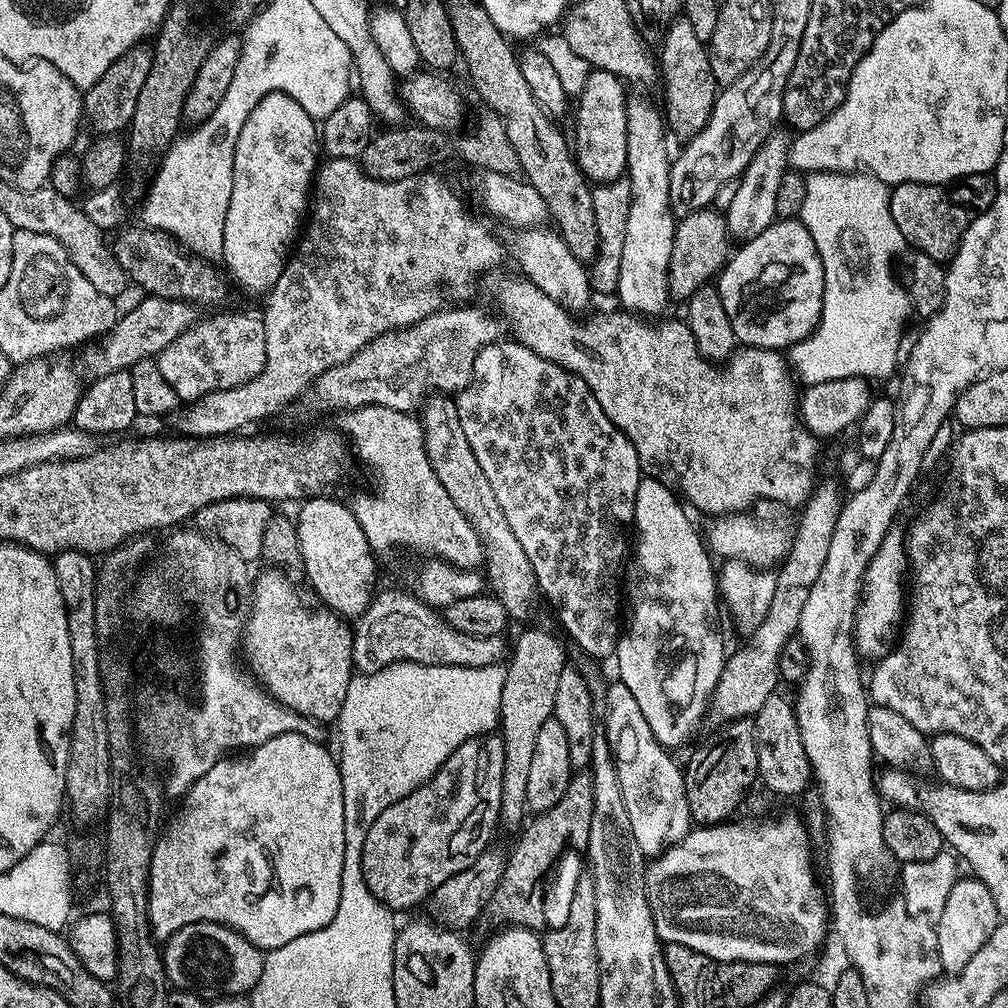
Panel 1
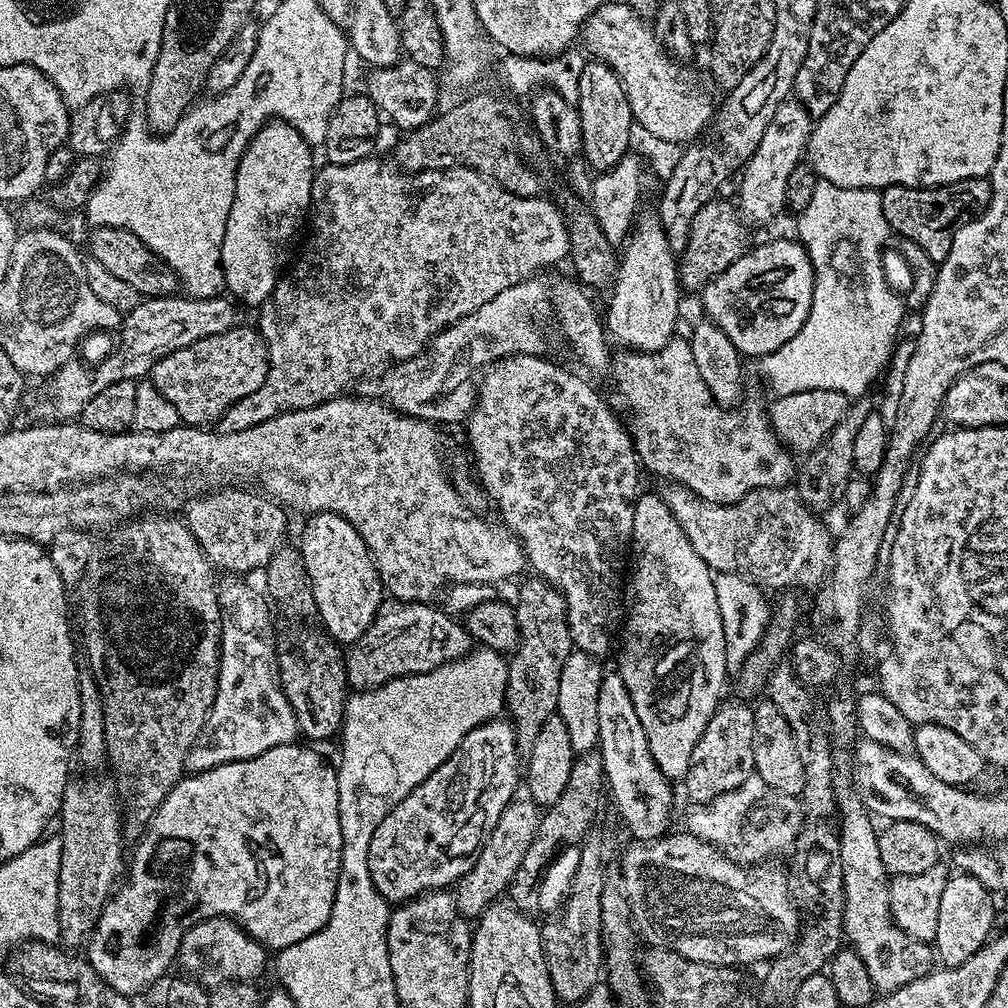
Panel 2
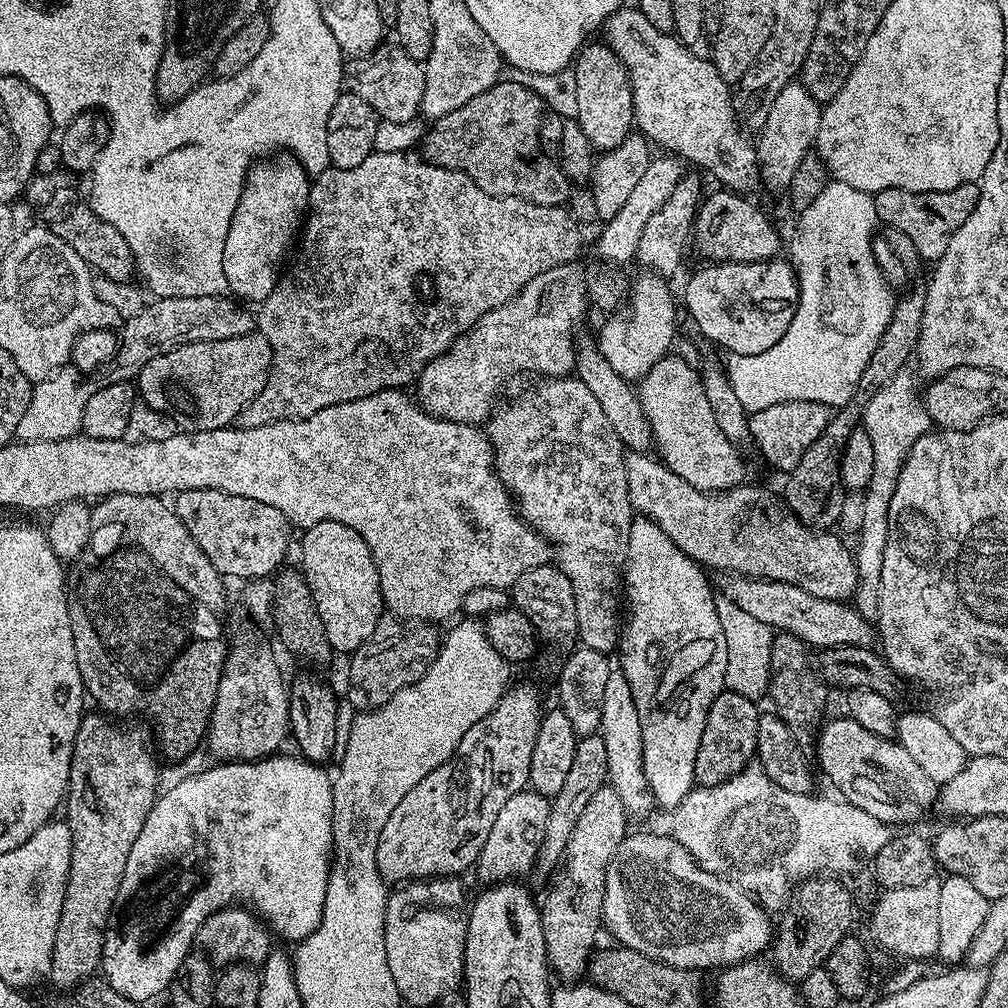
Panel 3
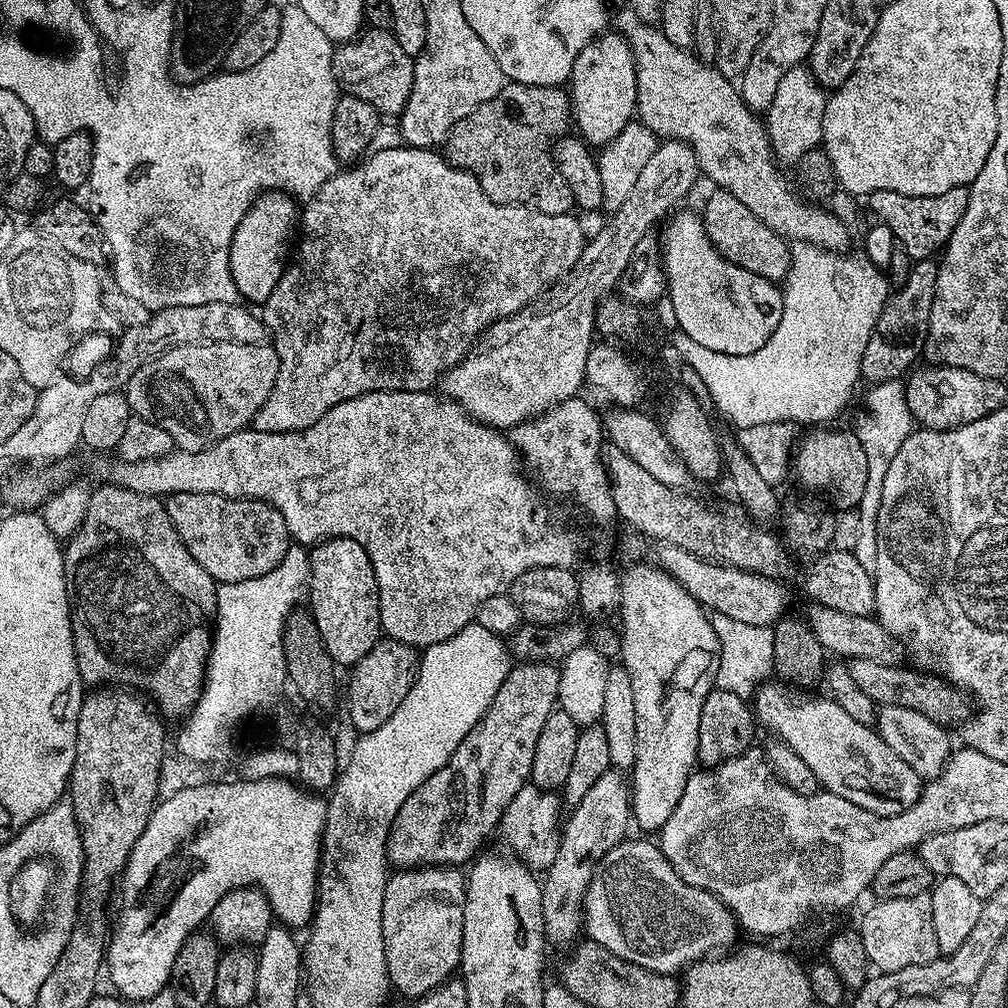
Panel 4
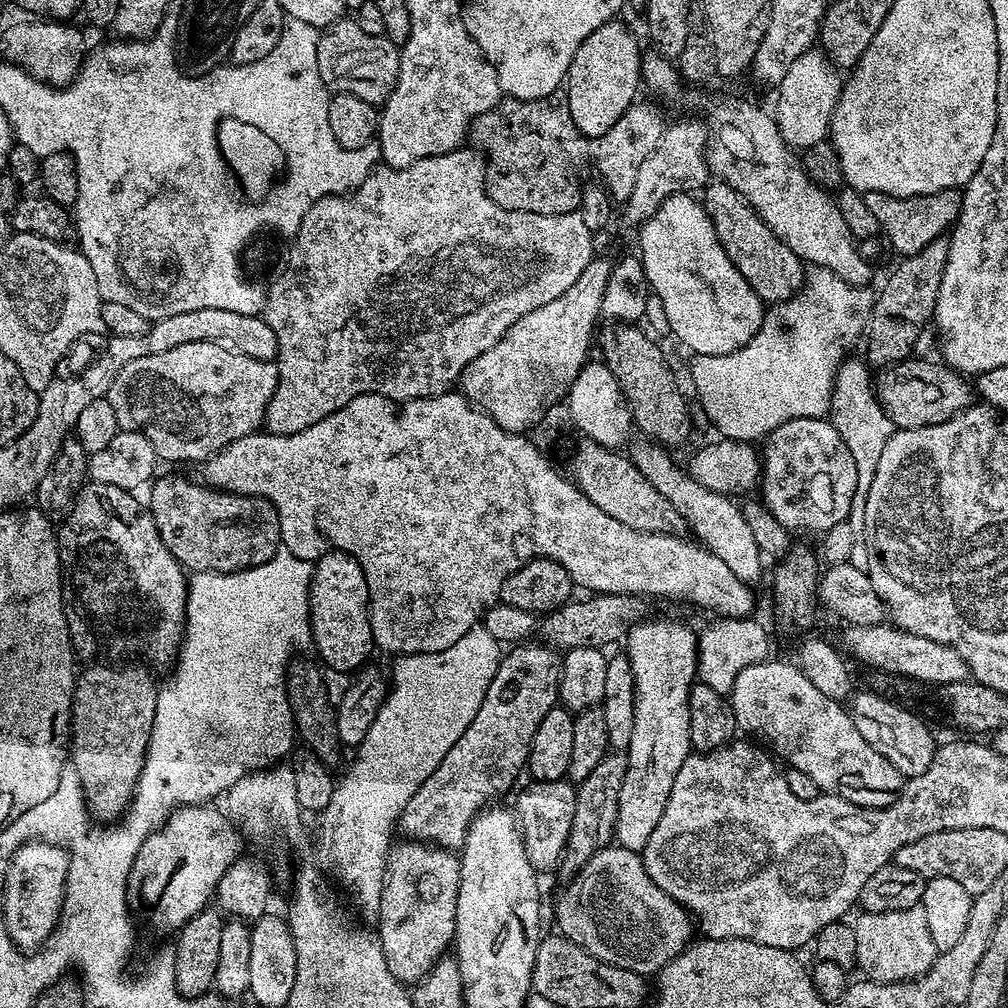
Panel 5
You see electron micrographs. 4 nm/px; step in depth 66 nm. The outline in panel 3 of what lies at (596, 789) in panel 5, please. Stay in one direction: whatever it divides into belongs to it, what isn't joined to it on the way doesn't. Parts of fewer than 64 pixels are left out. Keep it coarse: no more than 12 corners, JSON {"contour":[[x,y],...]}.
{"contour":[[590,798],[540,908],[548,966],[576,982],[602,932],[606,870],[629,831]]}

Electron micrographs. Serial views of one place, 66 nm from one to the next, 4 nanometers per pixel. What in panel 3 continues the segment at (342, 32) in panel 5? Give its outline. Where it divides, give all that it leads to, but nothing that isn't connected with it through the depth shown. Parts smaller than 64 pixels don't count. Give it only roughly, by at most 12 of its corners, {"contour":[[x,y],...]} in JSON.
{"contour":[[399,46],[357,59],[351,91],[381,121],[421,115],[424,66]]}

